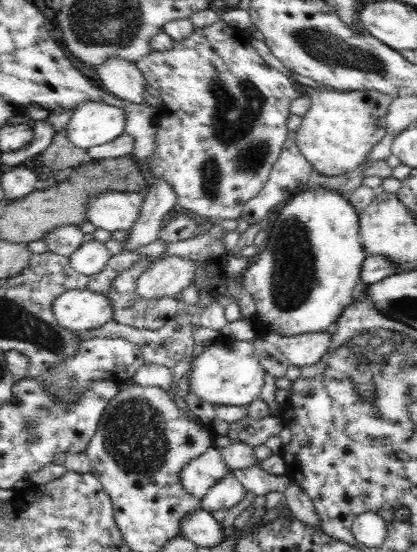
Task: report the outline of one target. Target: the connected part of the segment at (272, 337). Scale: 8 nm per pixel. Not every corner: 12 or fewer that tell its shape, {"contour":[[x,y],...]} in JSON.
{"contour":[[331,330],[262,338],[293,366],[317,365],[329,353]]}

